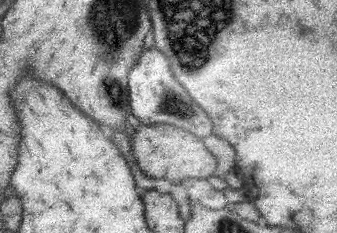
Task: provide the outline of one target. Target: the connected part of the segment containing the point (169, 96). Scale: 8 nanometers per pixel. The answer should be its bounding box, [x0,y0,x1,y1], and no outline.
[127,49,213,138]

